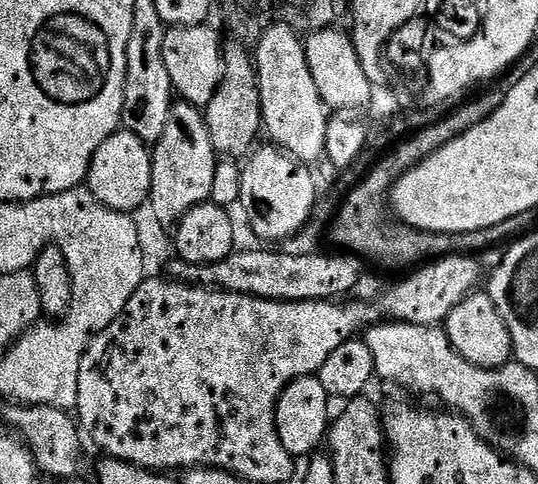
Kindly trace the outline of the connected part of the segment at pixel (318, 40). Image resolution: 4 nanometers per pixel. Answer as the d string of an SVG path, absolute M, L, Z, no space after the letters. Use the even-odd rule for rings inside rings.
M318 30L322 31L316 32L311 39L307 38L305 45L308 69L312 69L312 77L316 80L316 87L320 89L320 97L324 97L327 107L335 112L358 113L361 107L369 105L370 98L376 92L371 72L364 69L354 48L353 38L347 32L345 35L342 31Z

